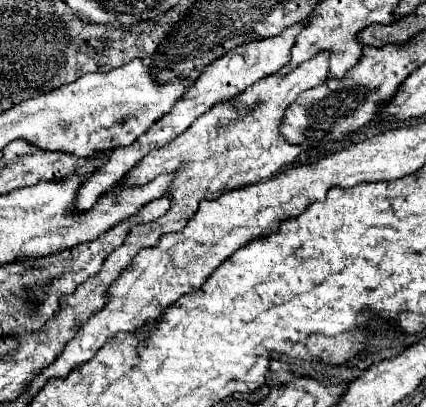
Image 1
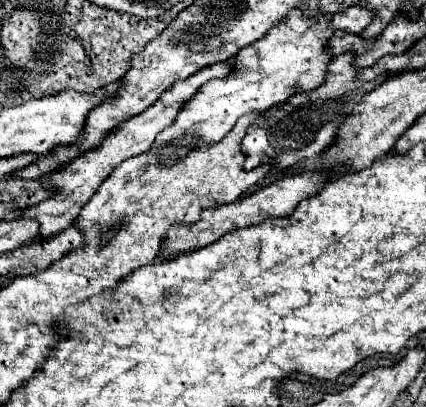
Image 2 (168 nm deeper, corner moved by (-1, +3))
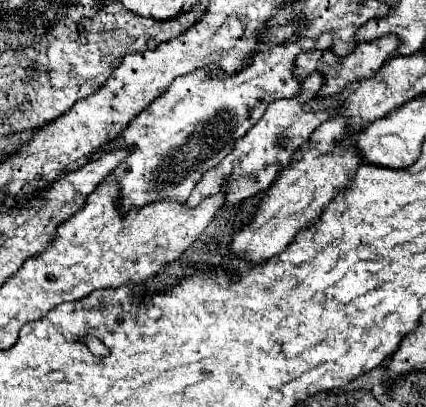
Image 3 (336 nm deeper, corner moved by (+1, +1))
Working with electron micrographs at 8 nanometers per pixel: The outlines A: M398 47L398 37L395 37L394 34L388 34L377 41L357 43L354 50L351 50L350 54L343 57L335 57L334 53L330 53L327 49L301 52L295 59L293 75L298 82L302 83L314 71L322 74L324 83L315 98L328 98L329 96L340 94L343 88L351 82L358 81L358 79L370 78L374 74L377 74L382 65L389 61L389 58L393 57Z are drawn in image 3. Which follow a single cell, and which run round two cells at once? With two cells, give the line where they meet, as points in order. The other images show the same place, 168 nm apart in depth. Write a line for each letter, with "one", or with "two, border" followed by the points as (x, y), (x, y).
A: one

